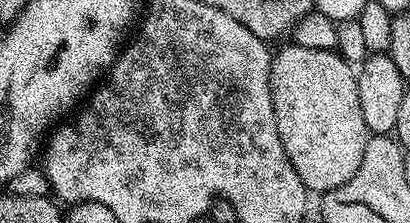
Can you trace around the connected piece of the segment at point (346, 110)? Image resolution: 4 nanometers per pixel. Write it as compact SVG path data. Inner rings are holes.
M287 45L272 54L270 70L278 136L290 164L294 164L294 172L298 172L308 191L333 190L358 172L370 137L358 104L356 70L336 50Z

